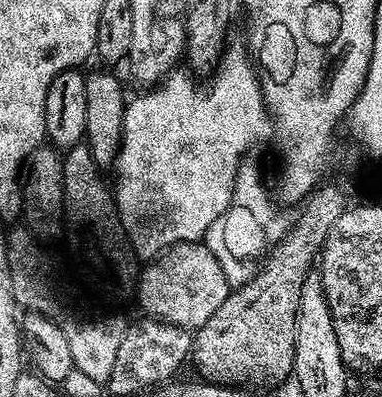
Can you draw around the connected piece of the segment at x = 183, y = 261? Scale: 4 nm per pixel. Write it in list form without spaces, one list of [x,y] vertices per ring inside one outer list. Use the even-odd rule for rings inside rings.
[[[202,241],[181,242],[162,256],[154,259],[138,279],[139,306],[148,318],[168,322],[182,330],[194,332],[225,304],[232,292],[217,256]],[[143,278],[143,279],[142,279]]]

